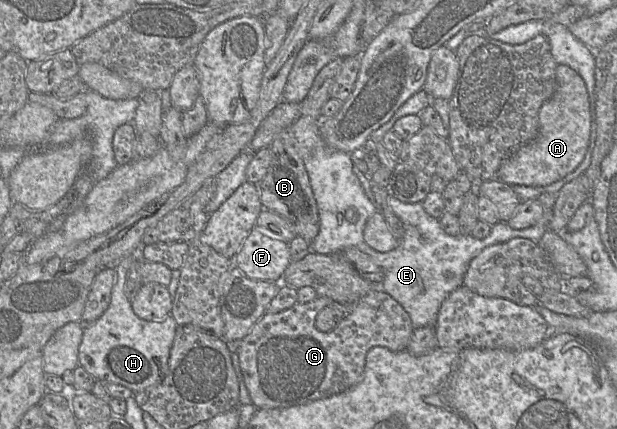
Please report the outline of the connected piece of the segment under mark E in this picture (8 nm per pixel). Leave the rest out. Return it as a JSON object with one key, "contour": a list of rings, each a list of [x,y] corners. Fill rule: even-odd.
{"contour":[[[543,193],[537,198],[544,207],[544,215],[535,225],[524,229],[513,229],[507,222],[497,222],[490,234],[484,239],[470,235],[448,235],[442,229],[440,221],[427,214],[422,202],[404,203],[394,195],[389,195],[387,203],[401,220],[404,235],[398,246],[389,252],[378,252],[367,246],[374,262],[384,271],[380,287],[395,299],[409,314],[413,330],[419,327],[435,326],[443,301],[456,288],[463,285],[463,279],[469,264],[481,251],[491,245],[507,242],[514,238],[526,238],[536,244],[548,229],[557,194]]]}

